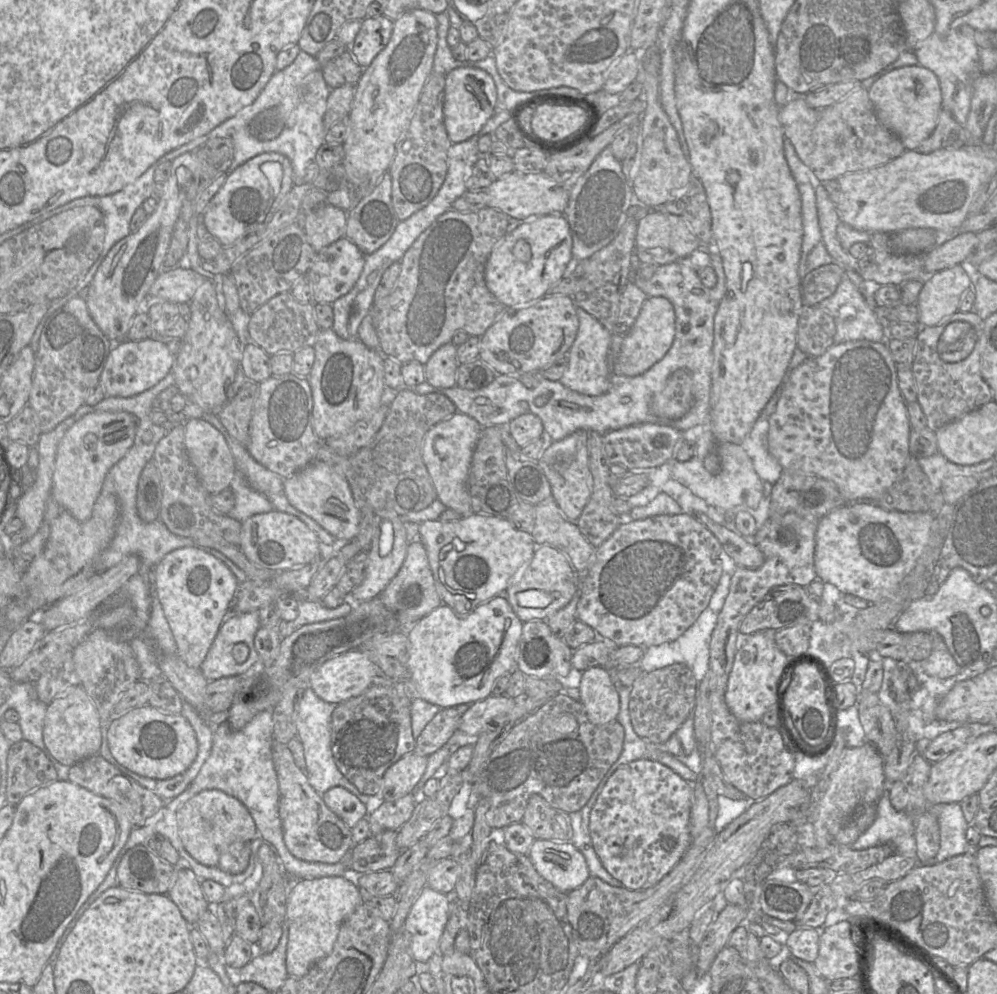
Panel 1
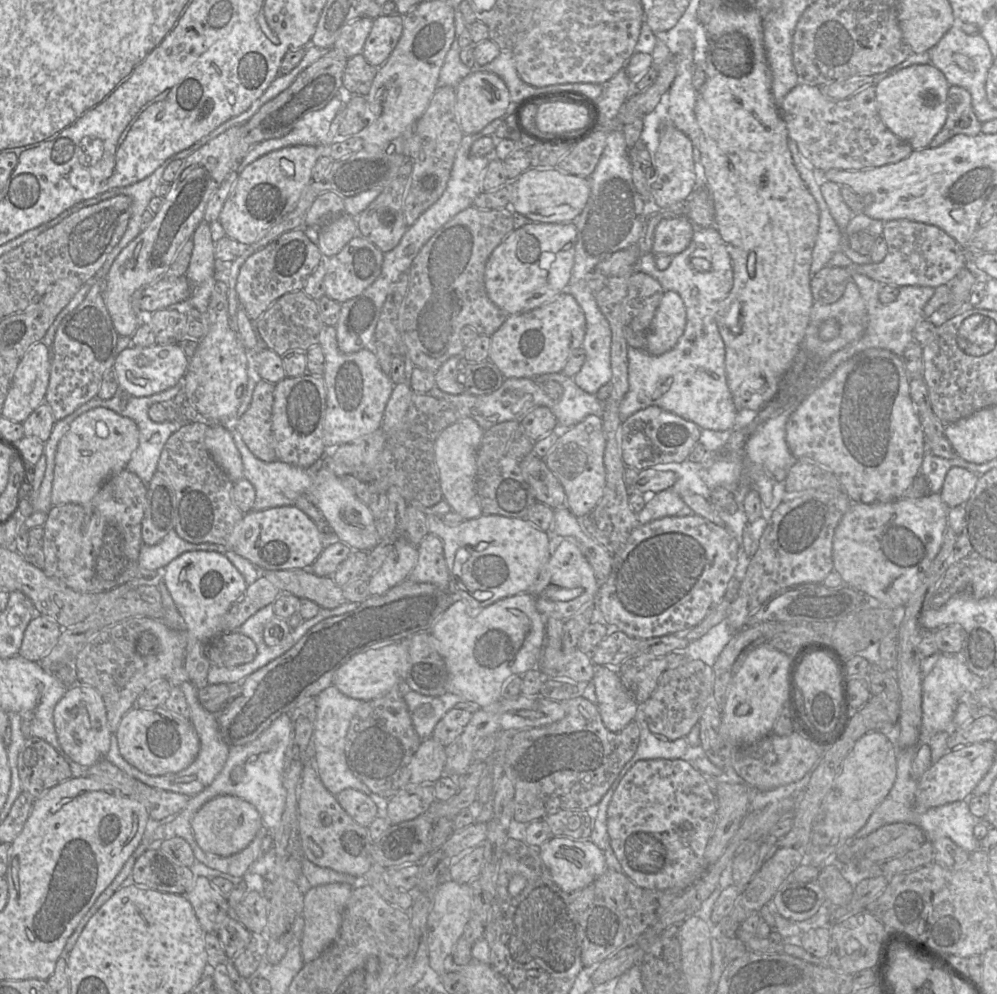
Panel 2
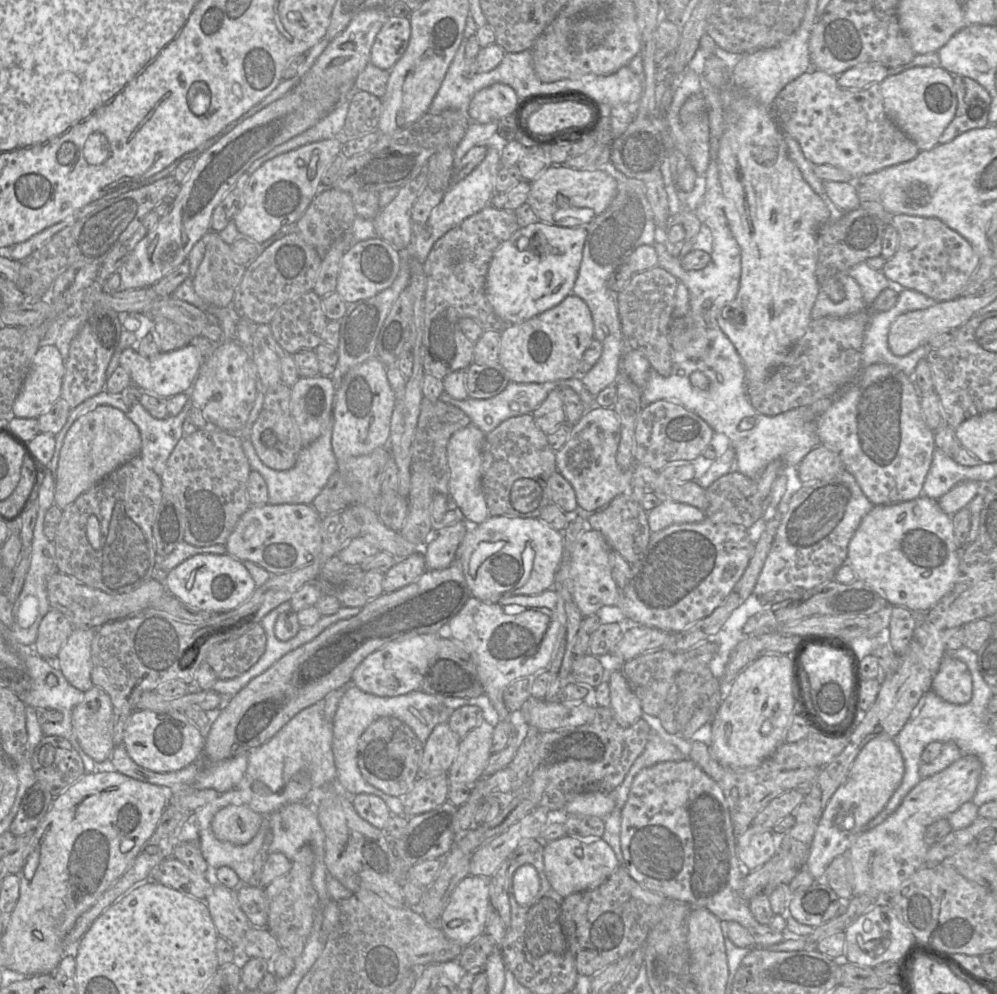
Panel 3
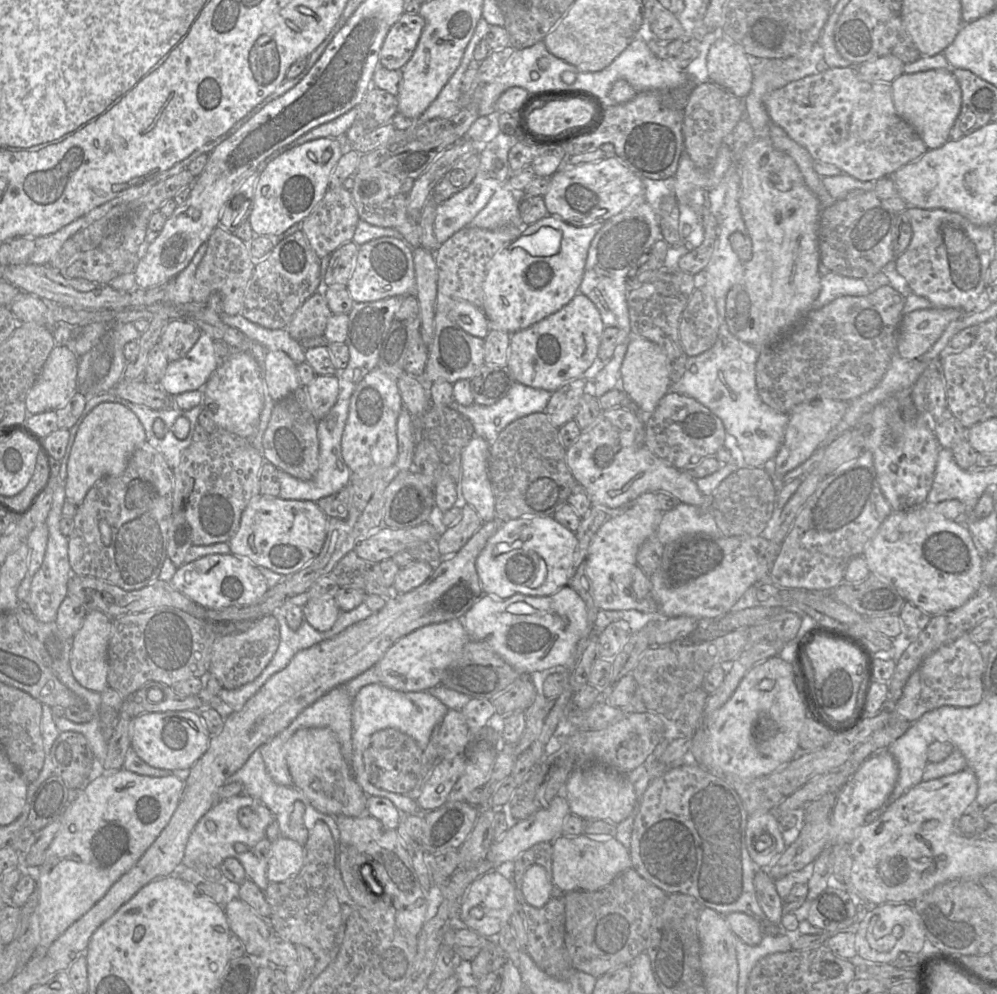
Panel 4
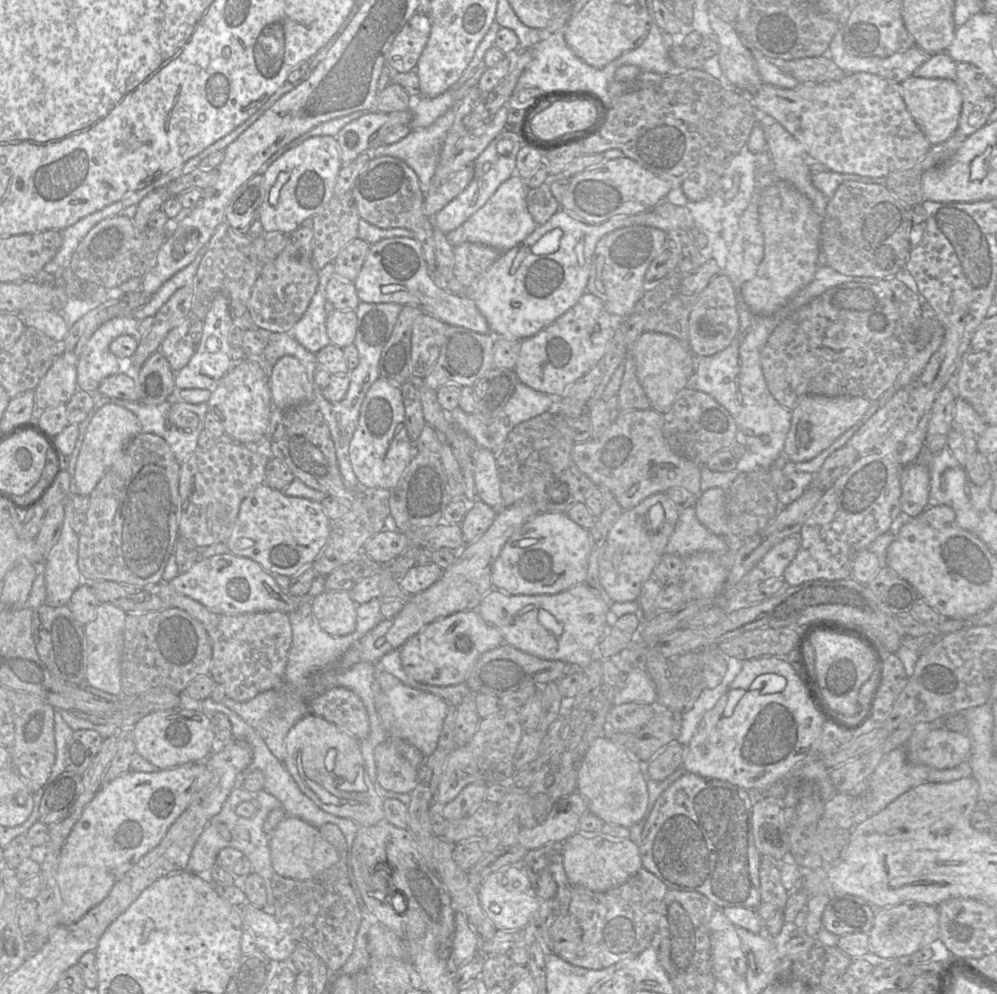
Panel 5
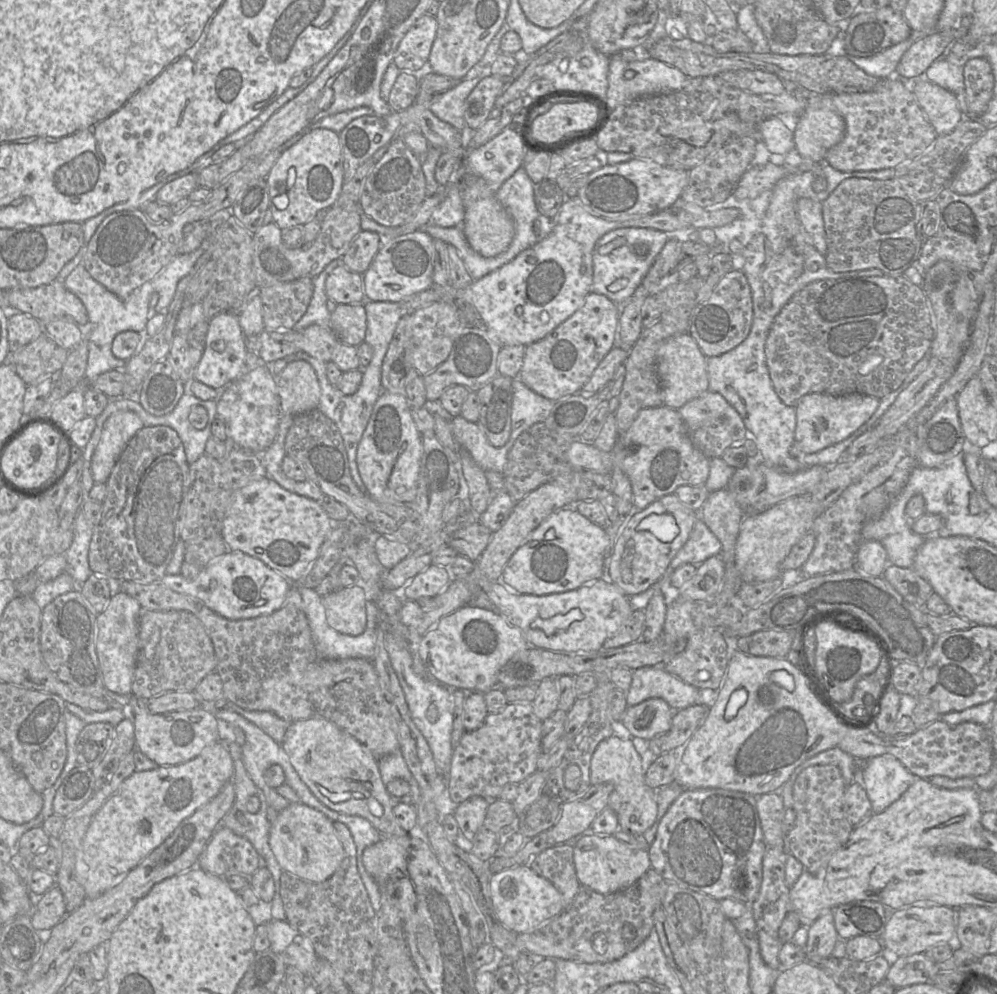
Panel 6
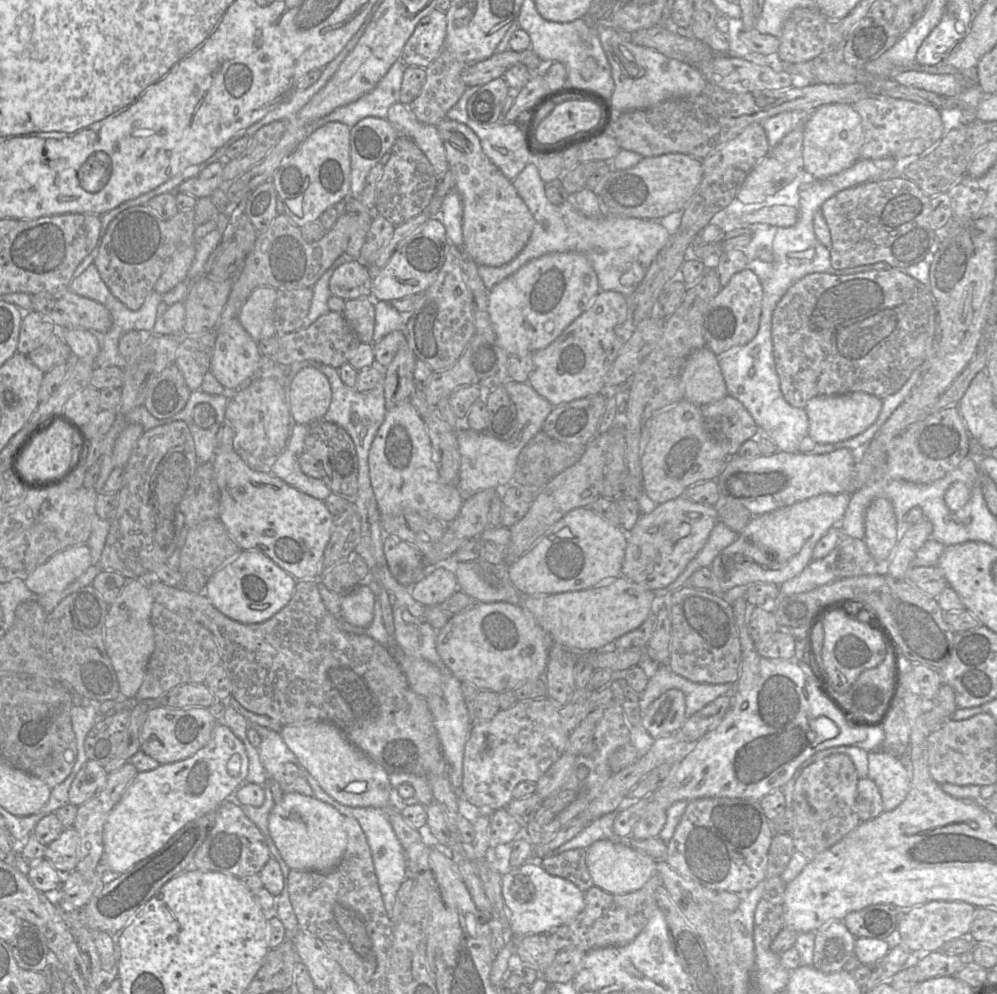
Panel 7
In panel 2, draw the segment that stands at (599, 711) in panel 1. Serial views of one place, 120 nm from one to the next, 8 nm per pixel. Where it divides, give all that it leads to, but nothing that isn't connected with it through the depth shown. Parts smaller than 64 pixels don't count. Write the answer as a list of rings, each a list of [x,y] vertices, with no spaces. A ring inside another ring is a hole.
[[[595,665],[591,682],[595,686],[602,721],[608,730],[618,732],[634,721],[639,703],[625,688],[617,667]]]

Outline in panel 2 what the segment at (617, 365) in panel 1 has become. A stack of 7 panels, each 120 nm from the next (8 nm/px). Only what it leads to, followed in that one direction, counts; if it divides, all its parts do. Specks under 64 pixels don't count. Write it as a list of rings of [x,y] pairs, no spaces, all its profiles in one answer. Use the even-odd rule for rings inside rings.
[[[671,290],[664,292],[646,335],[646,352],[661,355],[671,350],[683,334],[685,325],[686,309],[682,298]]]

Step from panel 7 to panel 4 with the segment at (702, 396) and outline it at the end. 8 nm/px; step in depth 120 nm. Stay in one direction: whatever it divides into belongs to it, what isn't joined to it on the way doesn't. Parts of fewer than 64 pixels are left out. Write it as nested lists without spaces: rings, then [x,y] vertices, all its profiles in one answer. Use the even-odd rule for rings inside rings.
[[[631,337],[621,366],[622,389],[638,406],[640,414],[652,414],[660,400],[670,391],[671,380],[665,351],[643,337]]]

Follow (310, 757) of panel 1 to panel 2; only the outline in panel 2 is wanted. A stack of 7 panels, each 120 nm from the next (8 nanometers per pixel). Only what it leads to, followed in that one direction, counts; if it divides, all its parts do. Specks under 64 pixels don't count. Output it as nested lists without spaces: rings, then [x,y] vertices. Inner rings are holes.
[[[334,685],[321,691],[316,697],[316,720],[312,738],[315,745],[314,769],[326,789],[333,795],[345,789],[355,789],[368,795],[378,807],[377,817],[386,817],[389,799],[373,793],[349,769],[345,757],[346,735],[353,717],[364,701],[346,696]]]

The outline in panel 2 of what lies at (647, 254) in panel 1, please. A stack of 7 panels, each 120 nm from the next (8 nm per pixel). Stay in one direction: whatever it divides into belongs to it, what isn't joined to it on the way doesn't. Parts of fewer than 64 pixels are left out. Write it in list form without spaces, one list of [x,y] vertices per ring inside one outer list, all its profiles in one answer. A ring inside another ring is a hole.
[[[683,215],[662,219],[655,228],[651,252],[674,256],[684,251],[692,241],[693,228]]]

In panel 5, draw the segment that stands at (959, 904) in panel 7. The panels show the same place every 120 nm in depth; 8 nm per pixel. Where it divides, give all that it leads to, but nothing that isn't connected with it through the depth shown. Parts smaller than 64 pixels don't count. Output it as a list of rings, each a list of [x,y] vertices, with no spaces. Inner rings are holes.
[[[913,901],[883,908],[874,917],[868,932],[870,952],[883,959],[909,957],[939,939],[938,912],[936,906],[921,905]]]

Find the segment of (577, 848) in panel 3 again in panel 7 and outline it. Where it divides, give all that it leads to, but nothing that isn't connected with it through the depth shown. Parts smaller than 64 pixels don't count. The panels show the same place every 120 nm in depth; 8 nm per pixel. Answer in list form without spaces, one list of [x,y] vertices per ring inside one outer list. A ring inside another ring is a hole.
[[[599,840],[586,849],[586,863],[593,885],[611,894],[626,894],[642,888],[656,873],[656,862],[651,856],[631,848],[624,840]]]

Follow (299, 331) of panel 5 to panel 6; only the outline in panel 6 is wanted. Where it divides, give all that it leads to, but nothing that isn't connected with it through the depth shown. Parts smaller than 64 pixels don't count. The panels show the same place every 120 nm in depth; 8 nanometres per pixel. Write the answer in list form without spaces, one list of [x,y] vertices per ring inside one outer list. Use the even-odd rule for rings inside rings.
[[[342,258],[335,259],[330,262],[318,276],[313,278],[314,289],[308,308],[292,330],[300,331],[313,324],[330,326],[331,313],[327,309],[328,297],[325,293],[325,281],[335,268],[342,265]]]

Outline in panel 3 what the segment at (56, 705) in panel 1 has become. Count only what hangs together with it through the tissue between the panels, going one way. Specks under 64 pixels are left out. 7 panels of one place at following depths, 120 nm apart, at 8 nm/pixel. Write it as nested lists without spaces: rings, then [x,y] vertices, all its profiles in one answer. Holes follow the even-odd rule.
[[[93,685],[91,689],[84,692],[83,700],[72,710],[71,724],[85,754],[97,763],[110,759],[115,747],[113,744],[113,706],[110,696],[103,688]]]

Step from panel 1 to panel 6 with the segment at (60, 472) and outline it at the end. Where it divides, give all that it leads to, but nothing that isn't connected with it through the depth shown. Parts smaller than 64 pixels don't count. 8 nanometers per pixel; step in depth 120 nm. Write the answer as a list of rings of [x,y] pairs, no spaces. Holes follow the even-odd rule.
[[[129,411],[113,413],[106,420],[91,459],[91,474],[96,484],[107,482],[128,442],[143,427],[138,415]]]

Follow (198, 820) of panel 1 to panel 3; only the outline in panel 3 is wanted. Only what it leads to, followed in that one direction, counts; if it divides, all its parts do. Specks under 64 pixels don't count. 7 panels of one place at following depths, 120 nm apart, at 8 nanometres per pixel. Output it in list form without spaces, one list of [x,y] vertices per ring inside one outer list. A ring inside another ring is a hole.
[[[228,805],[214,815],[212,831],[221,841],[244,845],[256,835],[262,816],[244,805]]]

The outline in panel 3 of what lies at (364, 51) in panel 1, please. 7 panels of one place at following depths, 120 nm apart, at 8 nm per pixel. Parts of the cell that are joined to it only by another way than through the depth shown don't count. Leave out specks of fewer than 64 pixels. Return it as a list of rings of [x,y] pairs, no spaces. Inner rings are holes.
[[[389,14],[371,47],[370,62],[390,71],[406,51],[411,35],[409,17]]]

